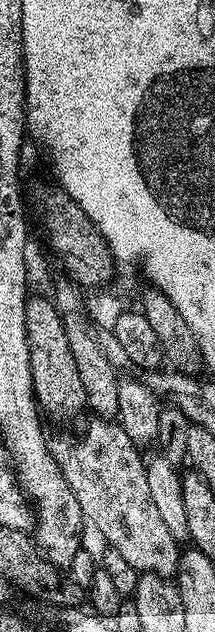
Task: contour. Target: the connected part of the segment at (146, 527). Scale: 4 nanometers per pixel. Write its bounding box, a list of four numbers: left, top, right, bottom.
[49,418,182,578]

